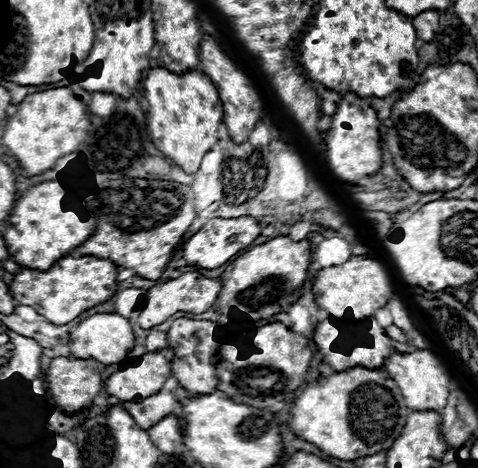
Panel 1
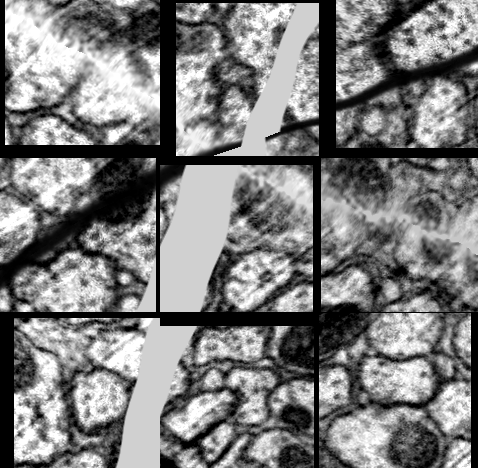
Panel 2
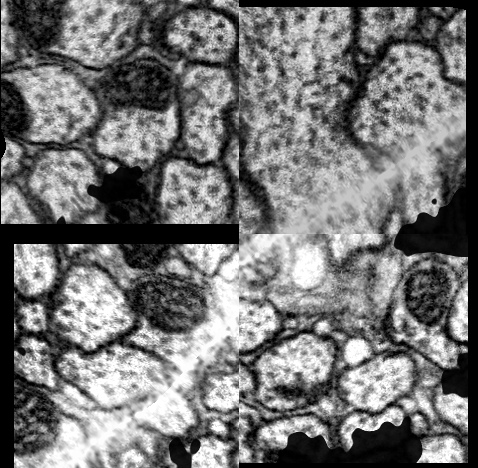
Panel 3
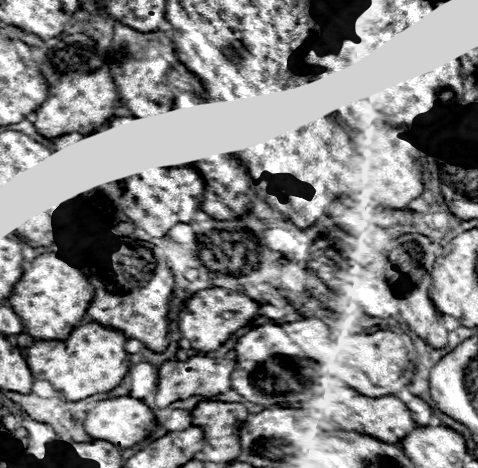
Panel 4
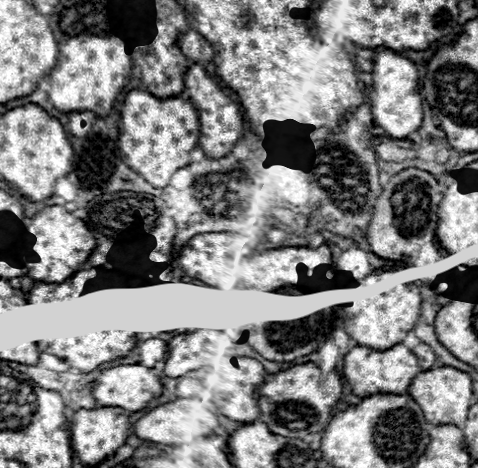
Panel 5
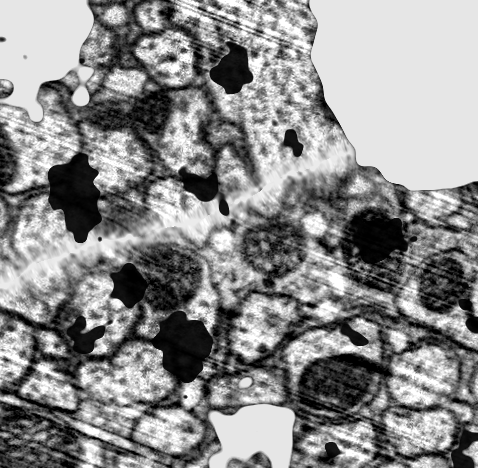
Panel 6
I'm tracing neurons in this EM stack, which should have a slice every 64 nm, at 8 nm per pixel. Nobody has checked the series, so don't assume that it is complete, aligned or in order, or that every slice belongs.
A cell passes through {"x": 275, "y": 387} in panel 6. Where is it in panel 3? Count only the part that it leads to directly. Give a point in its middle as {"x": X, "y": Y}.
{"x": 223, "y": 392}

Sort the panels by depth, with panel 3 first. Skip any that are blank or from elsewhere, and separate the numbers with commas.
3, 1, 5, 4, 2, 6

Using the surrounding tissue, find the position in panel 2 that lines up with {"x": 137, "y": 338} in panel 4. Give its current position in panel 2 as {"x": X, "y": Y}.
{"x": 125, "y": 269}

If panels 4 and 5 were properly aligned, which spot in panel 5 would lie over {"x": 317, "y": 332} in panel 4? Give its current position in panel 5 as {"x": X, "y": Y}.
{"x": 325, "y": 256}

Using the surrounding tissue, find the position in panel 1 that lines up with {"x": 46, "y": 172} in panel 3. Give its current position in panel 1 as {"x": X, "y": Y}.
{"x": 24, "y": 120}

